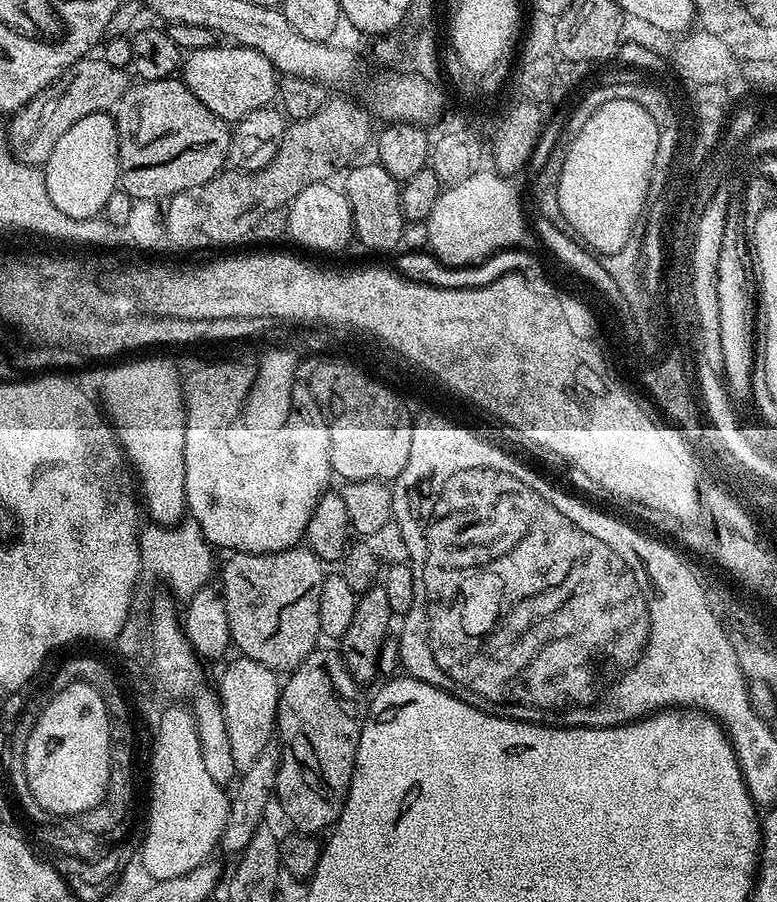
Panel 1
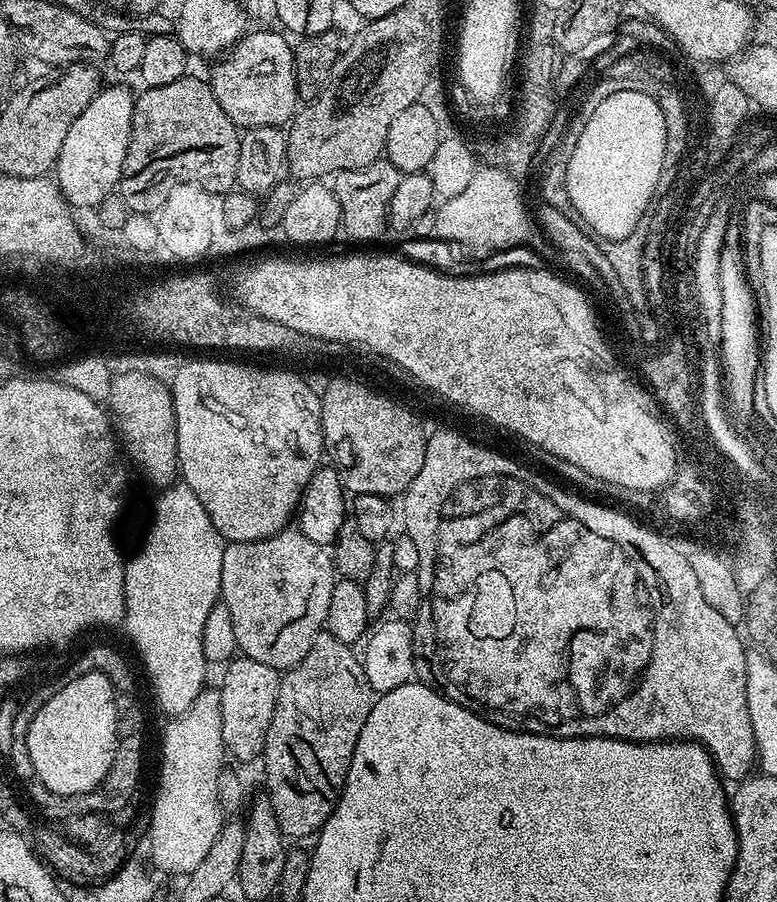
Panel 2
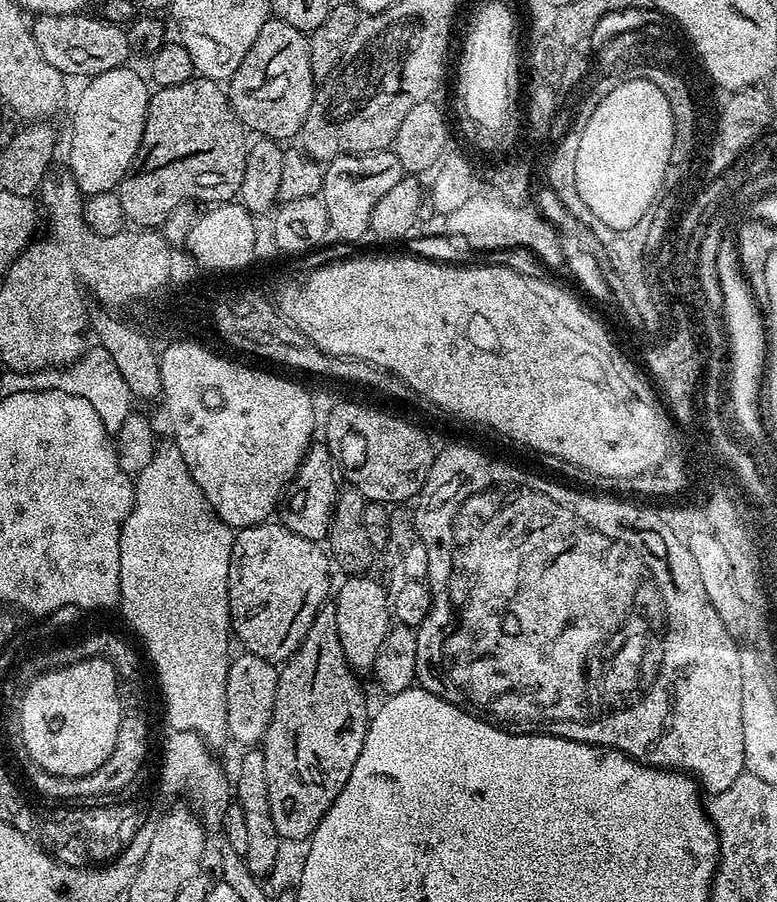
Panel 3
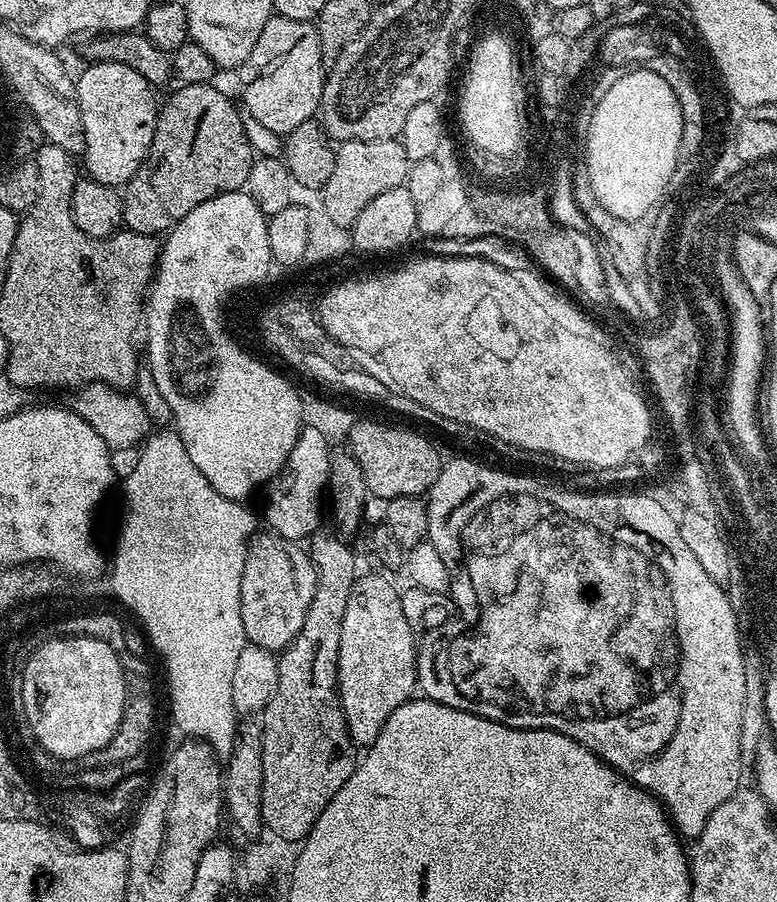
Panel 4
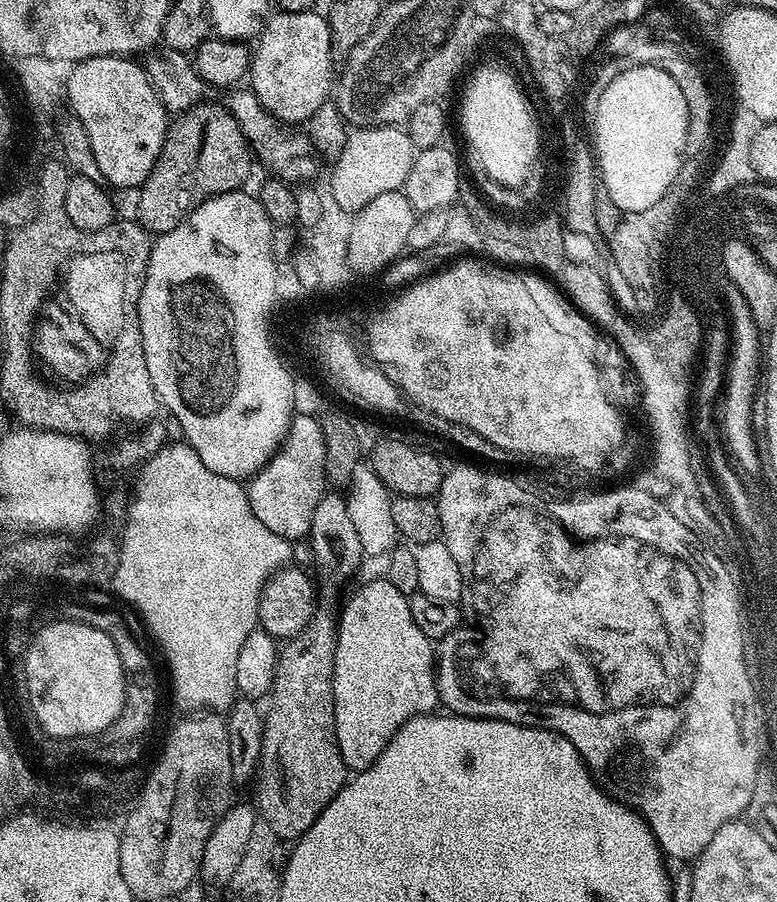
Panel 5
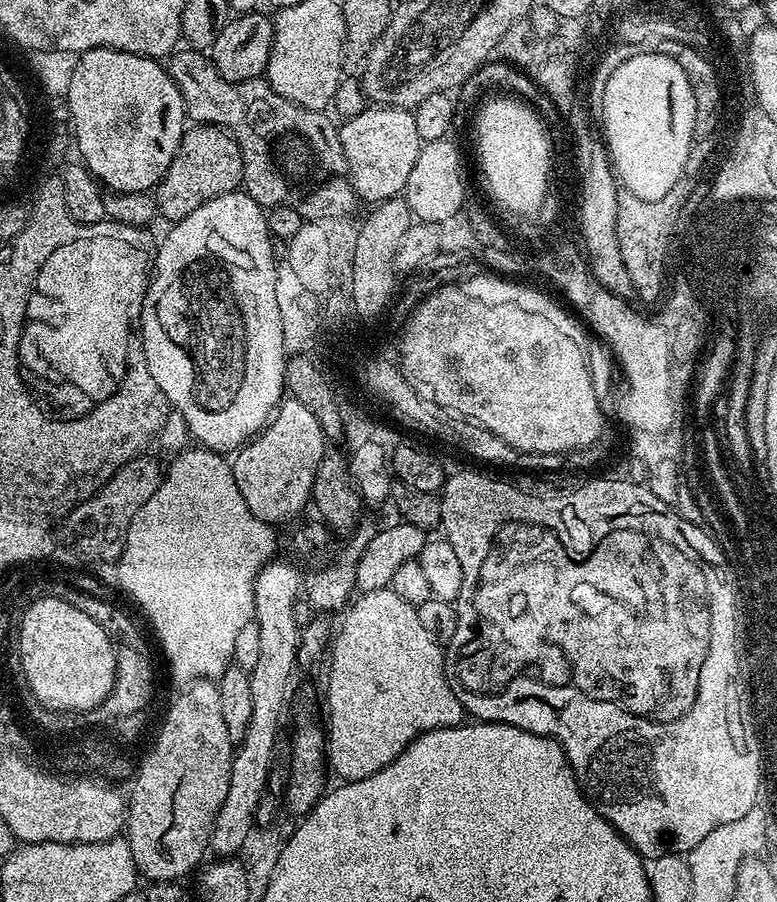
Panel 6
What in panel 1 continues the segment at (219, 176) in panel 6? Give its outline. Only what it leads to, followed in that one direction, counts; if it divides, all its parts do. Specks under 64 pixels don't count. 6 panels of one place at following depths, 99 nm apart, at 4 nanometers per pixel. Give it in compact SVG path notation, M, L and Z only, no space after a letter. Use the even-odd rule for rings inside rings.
M169 78L167 80L146 80L133 83L122 94L122 98L116 104L114 119L116 122L116 129L118 130L119 187L126 194L130 194L133 200L167 201L169 198L182 193L184 190L189 190L191 187L202 186L203 183L210 182L219 172L225 171L226 165L229 163L228 147L232 141L232 128L230 127L229 121L223 120L218 114L214 114L214 110L206 110L206 106L202 106L202 102L198 102L198 98L196 98L191 90L184 85L183 79Z

